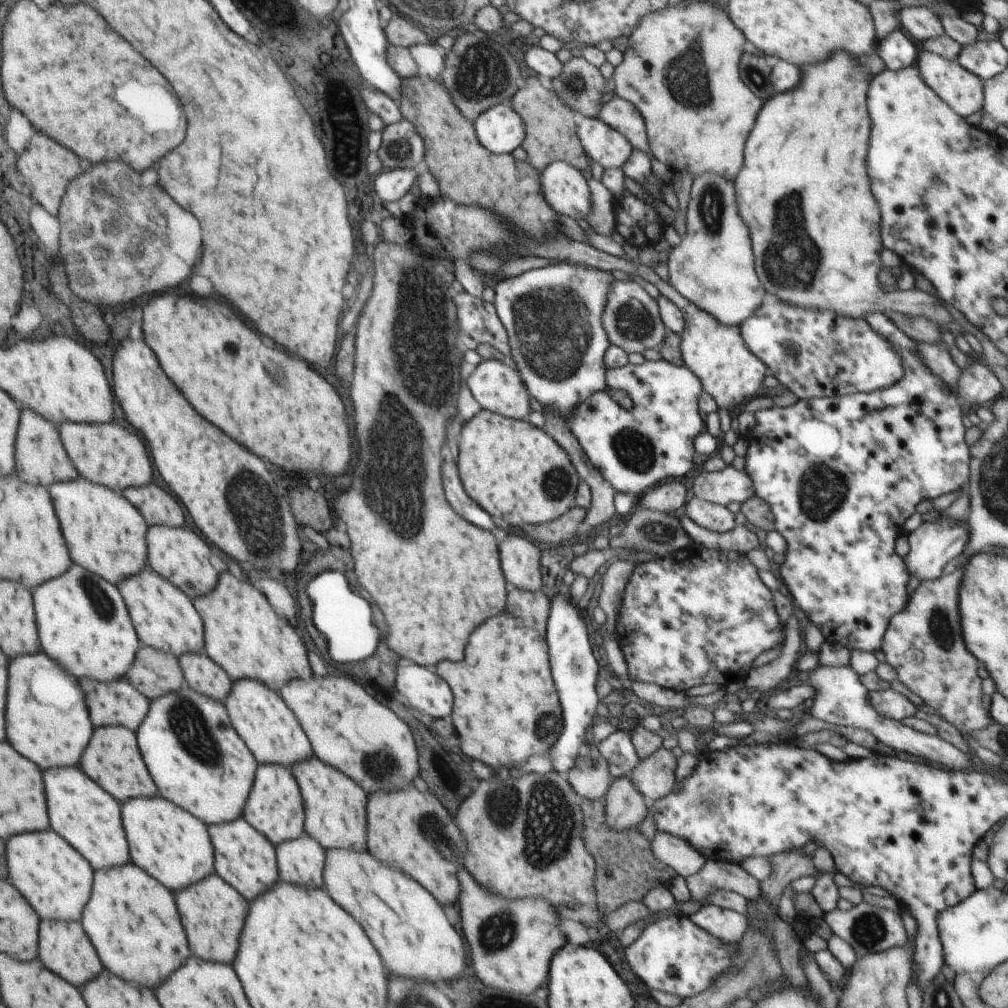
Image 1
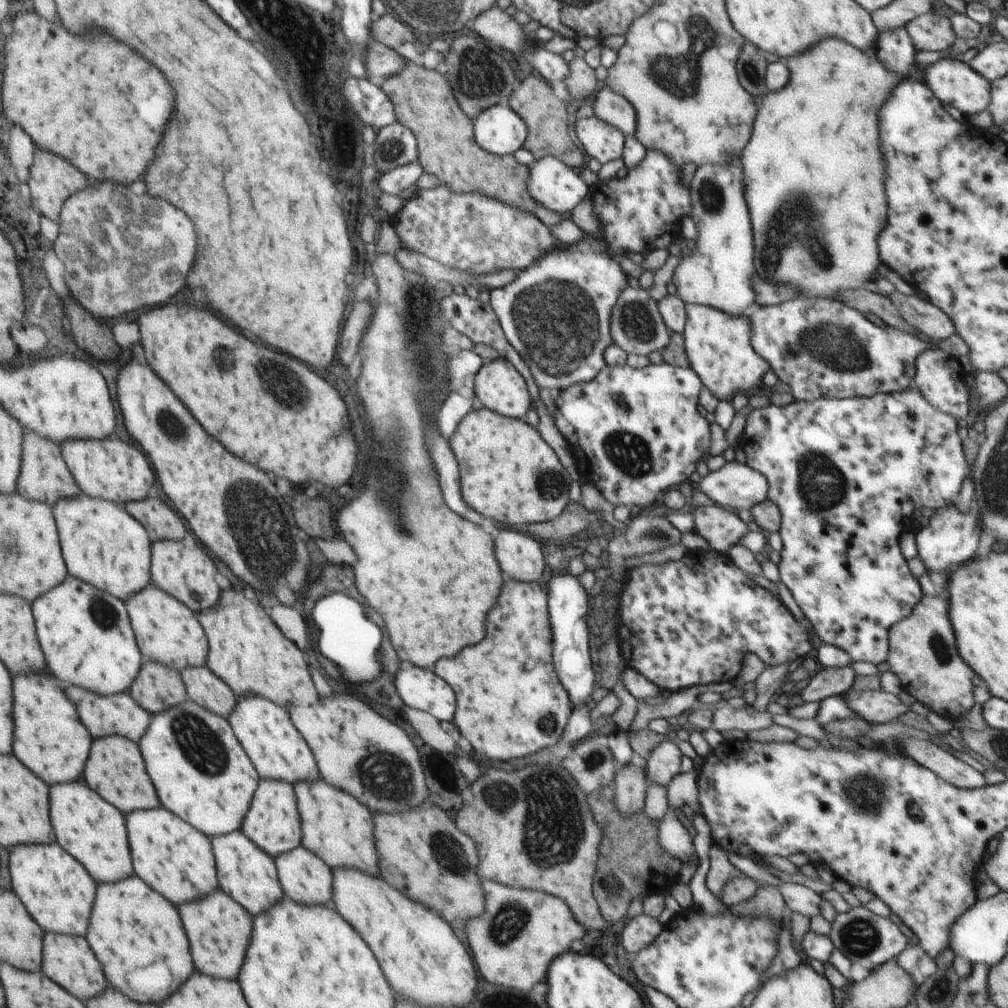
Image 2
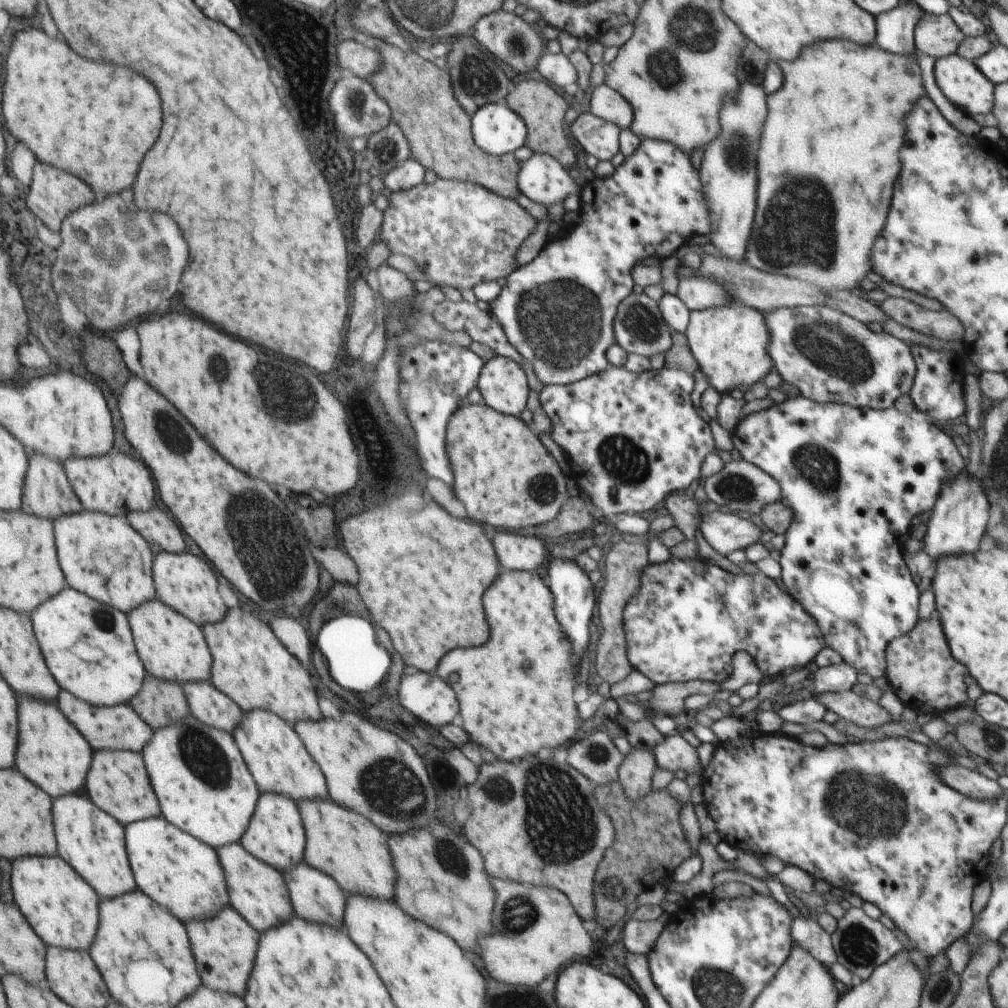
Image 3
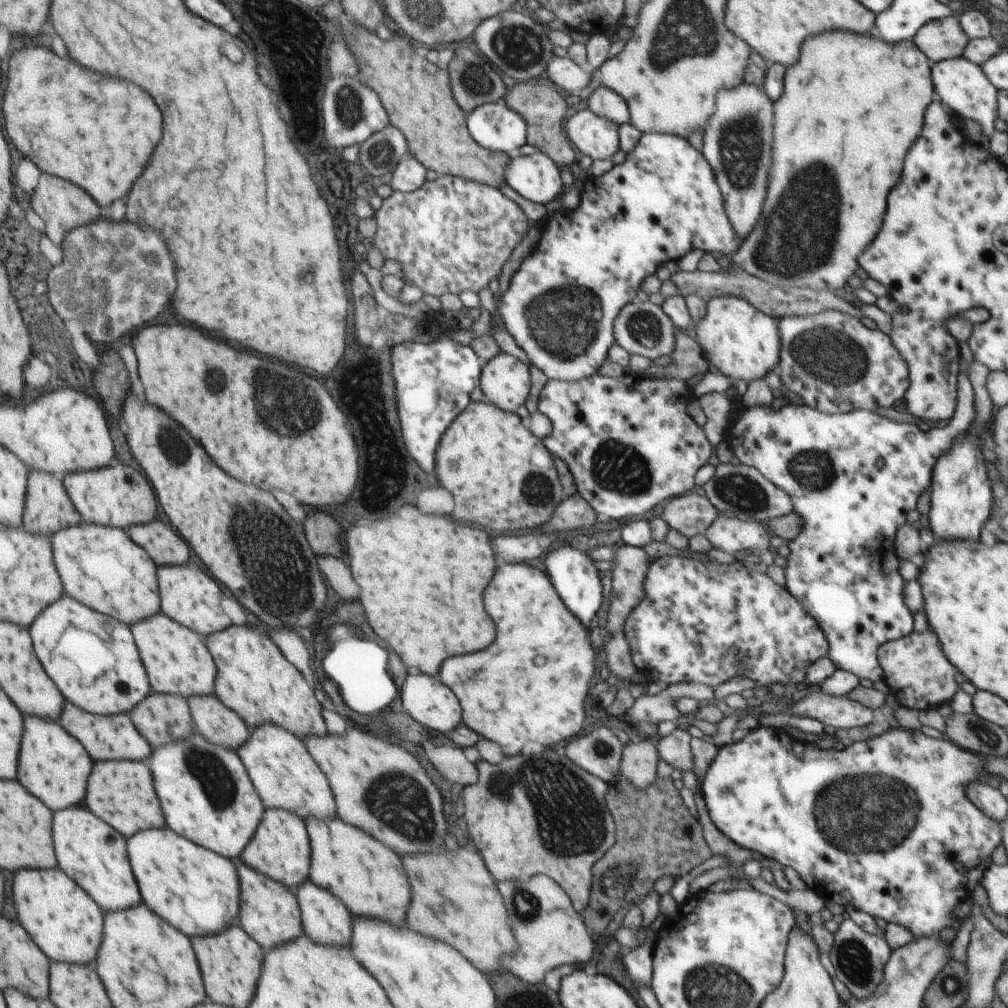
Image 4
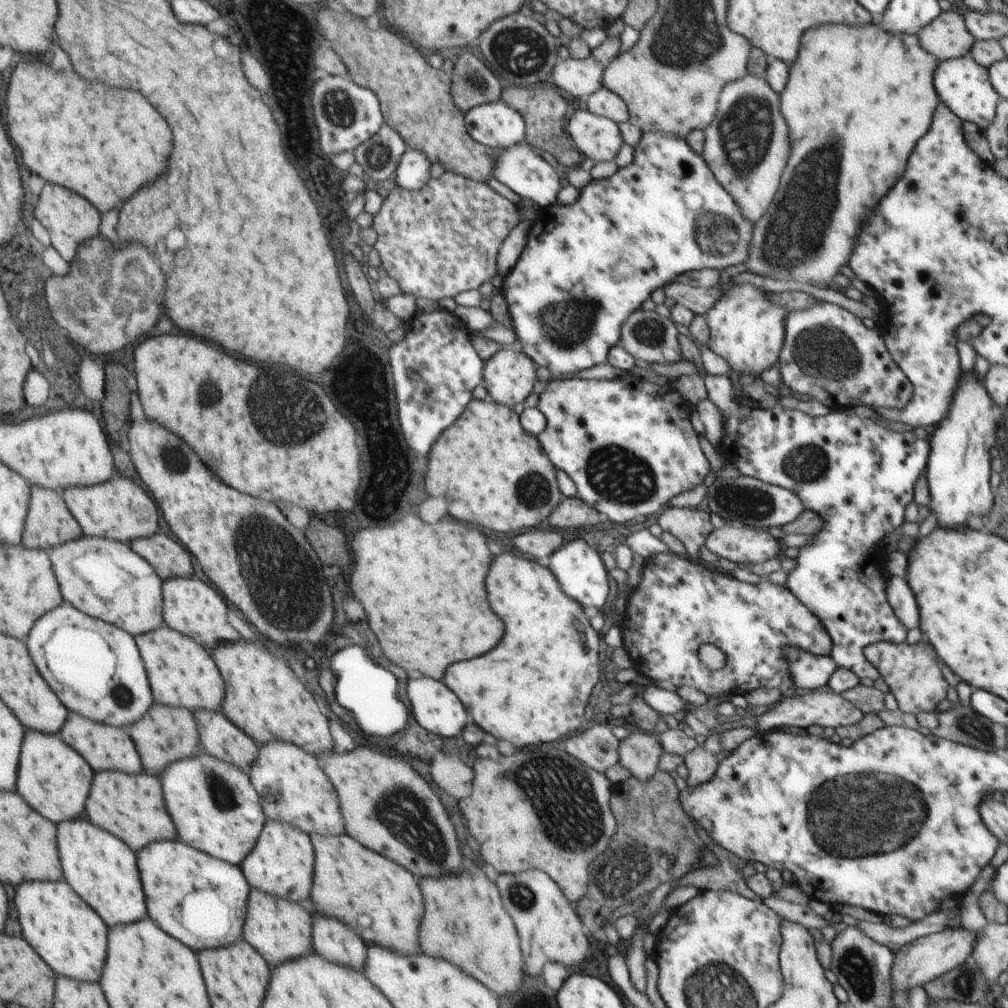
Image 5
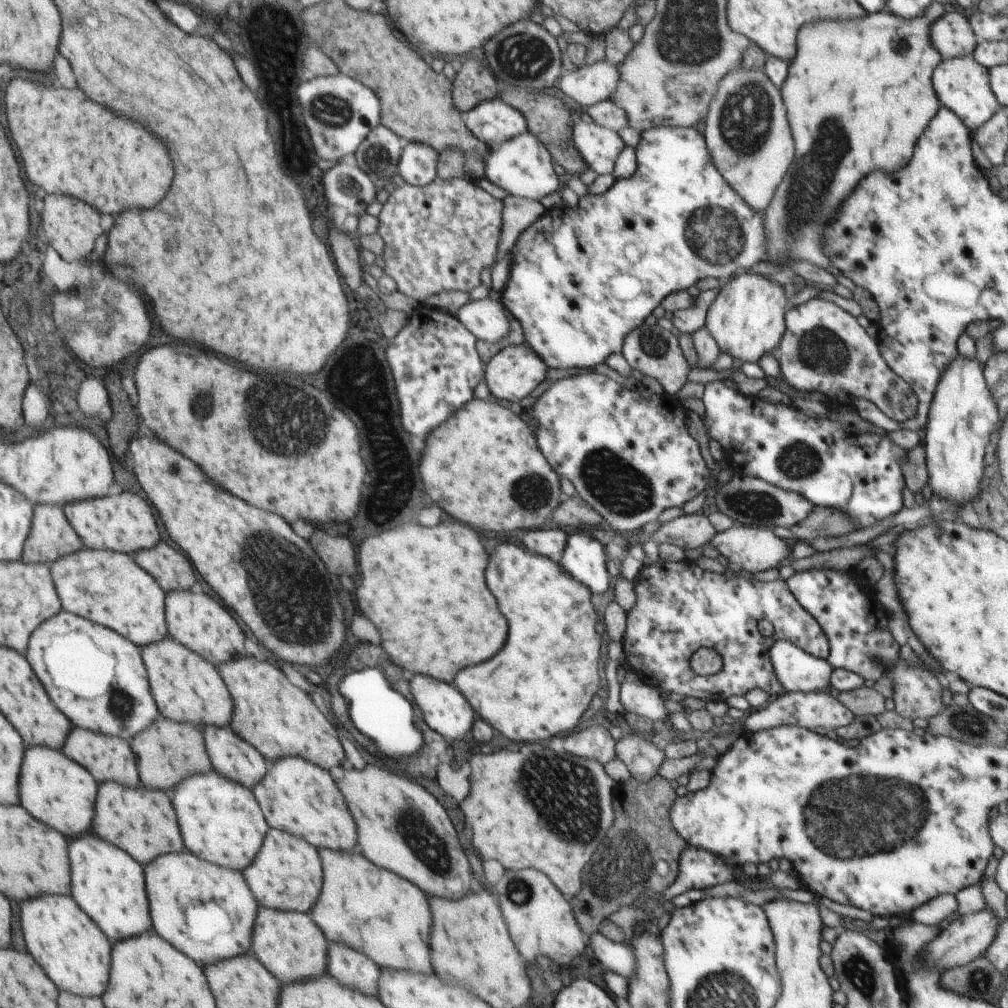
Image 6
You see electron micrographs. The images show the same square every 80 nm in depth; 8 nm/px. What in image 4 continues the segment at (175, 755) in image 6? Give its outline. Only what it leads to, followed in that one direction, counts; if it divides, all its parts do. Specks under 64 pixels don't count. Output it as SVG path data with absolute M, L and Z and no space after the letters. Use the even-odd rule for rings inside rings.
M151 694L128 714L147 739L152 751L176 741L182 741L193 732L193 718L187 700L180 695Z

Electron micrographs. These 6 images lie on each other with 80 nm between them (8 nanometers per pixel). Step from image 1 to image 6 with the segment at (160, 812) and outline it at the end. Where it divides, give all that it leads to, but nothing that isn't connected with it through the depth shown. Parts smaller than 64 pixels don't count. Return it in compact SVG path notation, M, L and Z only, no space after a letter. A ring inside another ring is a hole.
M188 850L182 851L182 854L162 855L155 860L156 864L152 864L150 868L146 866L144 870L148 872L147 894L152 896L152 916L156 916L156 932L160 932L164 940L198 962L202 968L243 957L247 953L252 954L252 937L259 904L243 874L206 862Z

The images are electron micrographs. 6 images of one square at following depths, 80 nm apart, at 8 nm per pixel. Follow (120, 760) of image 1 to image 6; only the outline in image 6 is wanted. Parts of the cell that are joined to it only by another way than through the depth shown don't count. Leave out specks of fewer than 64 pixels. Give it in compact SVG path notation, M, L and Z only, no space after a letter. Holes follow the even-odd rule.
M115 782L102 784L98 792L100 798L96 800L96 804L100 806L96 808L96 812L100 814L96 814L96 836L114 844L116 848L124 848L128 856L136 856L136 860L140 860L140 864L144 866L160 854L186 850L172 798L167 792L147 789L142 784L136 788L124 788Z

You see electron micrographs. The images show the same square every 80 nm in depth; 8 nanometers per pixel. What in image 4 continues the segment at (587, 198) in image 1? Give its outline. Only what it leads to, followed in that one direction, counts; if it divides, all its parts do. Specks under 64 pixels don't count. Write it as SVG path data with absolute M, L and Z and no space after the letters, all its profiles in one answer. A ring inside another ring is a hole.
M545 153L518 155L505 168L505 182L518 194L538 204L548 204L562 193L561 169Z

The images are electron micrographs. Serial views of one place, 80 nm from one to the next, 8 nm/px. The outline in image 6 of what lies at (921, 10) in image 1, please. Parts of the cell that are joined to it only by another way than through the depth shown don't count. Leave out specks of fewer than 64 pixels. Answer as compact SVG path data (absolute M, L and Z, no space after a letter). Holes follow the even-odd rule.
M960 12L944 13L931 26L931 41L943 59L973 54L978 44L969 20Z

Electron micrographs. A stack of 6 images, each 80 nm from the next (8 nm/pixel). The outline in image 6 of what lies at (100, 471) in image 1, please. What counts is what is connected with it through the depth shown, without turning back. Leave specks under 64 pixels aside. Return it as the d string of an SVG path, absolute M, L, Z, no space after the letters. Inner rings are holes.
M114 492L104 499L90 499L68 503L63 511L71 527L83 541L83 548L91 551L116 551L130 556L156 547L160 542L160 532L152 508L138 496L128 492Z

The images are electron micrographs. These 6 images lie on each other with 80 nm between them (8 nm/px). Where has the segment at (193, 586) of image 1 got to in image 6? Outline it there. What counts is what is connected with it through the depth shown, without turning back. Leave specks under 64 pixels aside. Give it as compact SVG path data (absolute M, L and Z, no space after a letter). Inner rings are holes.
M199 587L195 589L167 593L166 615L170 638L216 666L216 670L232 659L246 657L246 637L234 616Z

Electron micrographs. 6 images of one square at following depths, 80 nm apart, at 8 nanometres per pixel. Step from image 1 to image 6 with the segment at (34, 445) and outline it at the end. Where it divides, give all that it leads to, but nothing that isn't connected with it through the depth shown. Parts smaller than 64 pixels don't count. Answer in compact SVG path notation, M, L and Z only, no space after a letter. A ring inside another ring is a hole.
M57 505L33 507L31 529L26 539L23 558L28 564L52 563L83 549L83 541L71 527L63 508Z

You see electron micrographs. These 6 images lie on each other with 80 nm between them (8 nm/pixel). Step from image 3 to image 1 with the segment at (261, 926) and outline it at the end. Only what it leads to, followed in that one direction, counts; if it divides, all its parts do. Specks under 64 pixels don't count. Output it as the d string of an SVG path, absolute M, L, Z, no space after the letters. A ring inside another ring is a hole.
M241 815L240 818L229 823L209 826L207 829L213 844L215 874L232 885L232 888L235 888L236 892L247 901L253 901L276 884L279 878L275 858L277 847L267 837L256 832L244 816Z

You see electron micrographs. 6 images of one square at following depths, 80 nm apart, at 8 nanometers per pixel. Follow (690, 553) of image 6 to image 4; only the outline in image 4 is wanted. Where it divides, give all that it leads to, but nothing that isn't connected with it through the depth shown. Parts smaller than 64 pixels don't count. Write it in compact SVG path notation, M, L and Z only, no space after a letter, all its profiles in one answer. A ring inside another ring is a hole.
M692 489L681 497L672 497L664 506L661 518L670 529L682 533L688 540L705 530L719 516L717 508L701 491Z

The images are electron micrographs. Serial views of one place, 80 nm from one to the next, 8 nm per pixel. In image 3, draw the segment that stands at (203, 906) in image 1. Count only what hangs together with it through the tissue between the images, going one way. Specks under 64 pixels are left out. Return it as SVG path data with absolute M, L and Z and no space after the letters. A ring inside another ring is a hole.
M232 906L221 909L212 919L190 921L190 924L186 924L186 930L190 936L190 944L202 984L208 986L210 990L236 994L242 998L246 994L248 976L252 972L252 964L256 958L259 932L252 928Z

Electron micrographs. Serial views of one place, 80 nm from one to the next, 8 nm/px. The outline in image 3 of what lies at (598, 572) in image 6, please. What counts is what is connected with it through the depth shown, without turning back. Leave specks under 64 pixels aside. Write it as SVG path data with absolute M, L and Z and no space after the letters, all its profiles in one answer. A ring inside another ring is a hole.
M556 554L555 558L550 561L547 568L547 585L553 594L555 615L560 620L562 628L568 634L568 640L574 648L576 654L576 664L580 669L582 650L587 647L590 640L590 618L592 618L592 610L594 610L594 587L588 573L584 571L576 561L572 559L560 557Z

